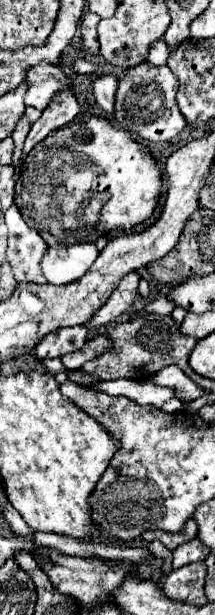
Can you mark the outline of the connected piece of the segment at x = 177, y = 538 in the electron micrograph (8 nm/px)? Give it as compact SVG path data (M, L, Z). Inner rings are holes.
M186 529L184 531L180 531L180 533L165 533L161 530L150 530L144 533L144 541L146 543L152 543L154 539L158 539L158 541L162 541L170 551L174 551L178 545L182 545L182 543L186 543L186 541L190 541L190 539L194 539L196 537L196 533L186 533Z

